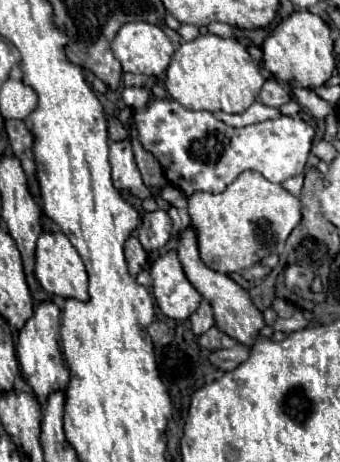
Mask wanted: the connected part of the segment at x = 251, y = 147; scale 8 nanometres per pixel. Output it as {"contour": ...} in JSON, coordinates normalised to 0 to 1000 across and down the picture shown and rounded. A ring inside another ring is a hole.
{"contour":[[[497,210],[444,216],[426,240],[397,249],[397,275],[409,310],[474,353],[491,392],[550,426],[574,413],[650,418],[732,366],[762,370],[797,396],[832,396],[891,374],[926,292],[885,253],[844,249],[691,279],[615,240],[556,240]]]}

